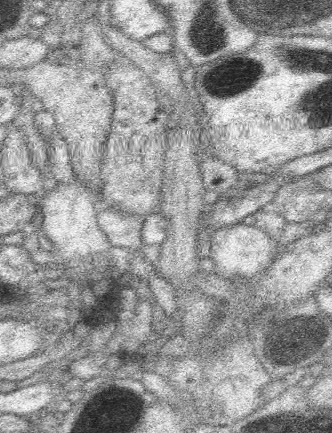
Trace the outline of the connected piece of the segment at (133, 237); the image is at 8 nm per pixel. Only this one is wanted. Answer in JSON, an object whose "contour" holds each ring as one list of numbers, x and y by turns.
{"contour":[[104,208,99,214,99,226,113,247,136,248,142,243,143,214,129,213,121,209]]}

